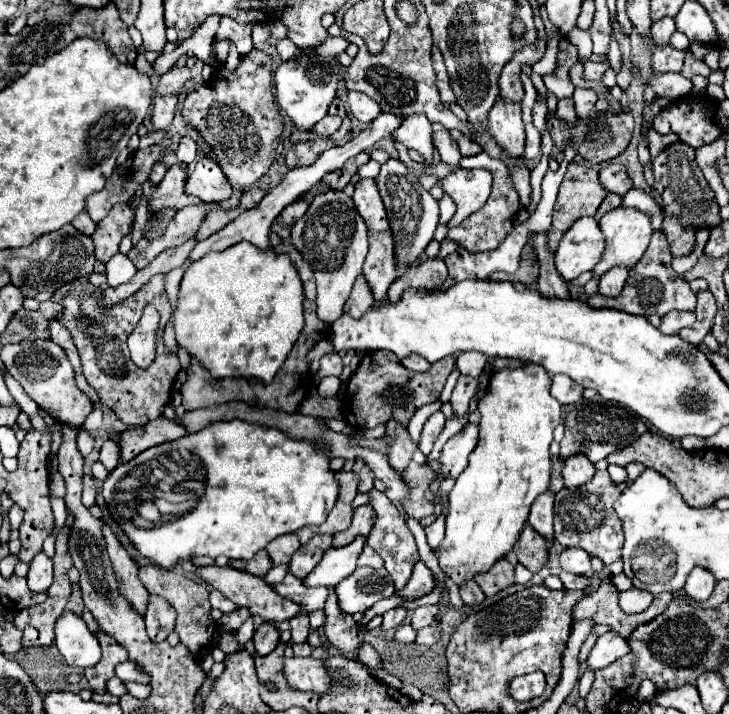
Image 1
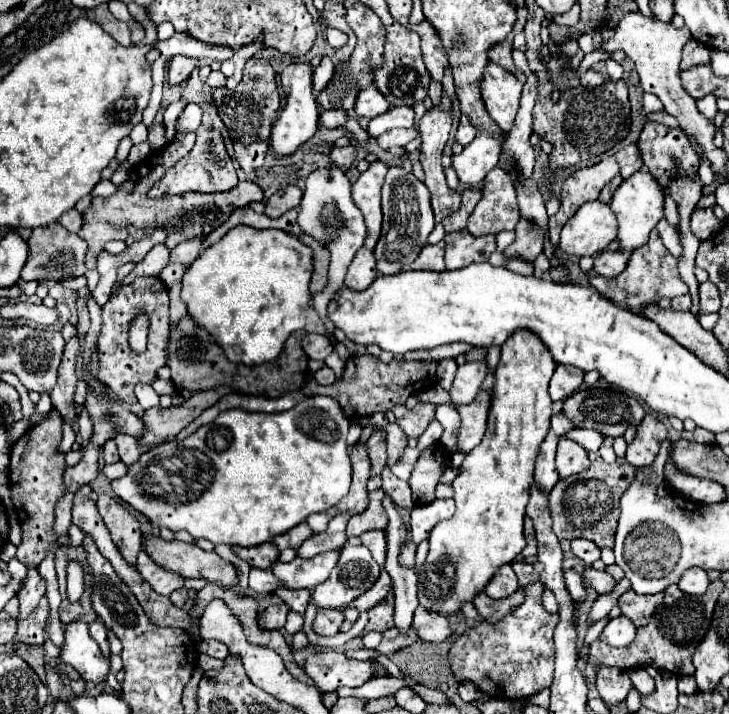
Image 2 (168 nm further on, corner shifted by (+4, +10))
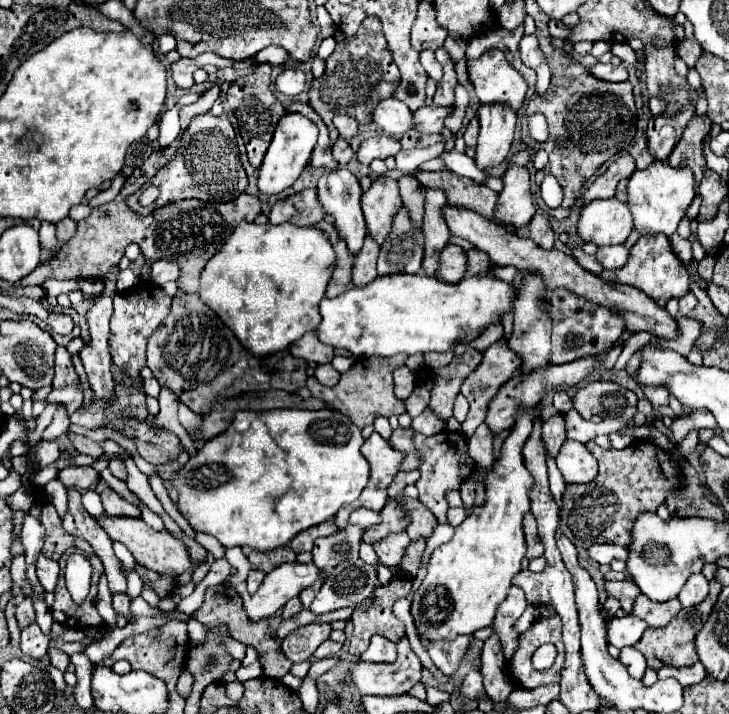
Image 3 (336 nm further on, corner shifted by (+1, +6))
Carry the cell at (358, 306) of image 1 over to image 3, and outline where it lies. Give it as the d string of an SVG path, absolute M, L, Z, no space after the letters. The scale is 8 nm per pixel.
M367 236L363 250L355 256L355 262L353 262L353 284L357 288L367 286L377 278L377 270L375 270L377 254L379 254L379 244Z

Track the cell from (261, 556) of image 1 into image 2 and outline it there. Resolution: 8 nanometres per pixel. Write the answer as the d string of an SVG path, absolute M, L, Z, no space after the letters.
M266 542L262 546L252 546L252 548L240 548L240 546L234 546L232 548L242 560L246 560L250 566L266 566L270 568L276 560L278 560L278 554L280 550L272 544L272 542Z

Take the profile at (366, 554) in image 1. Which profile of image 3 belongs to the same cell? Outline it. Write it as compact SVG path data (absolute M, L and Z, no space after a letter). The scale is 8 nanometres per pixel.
M407 532L389 534L389 536L383 538L381 542L375 542L375 544L373 544L373 550L375 550L375 554L379 556L379 564L389 566L389 568L399 566L401 558L403 558L403 552L405 552L405 548L409 546L409 542L411 542L411 540L409 540Z

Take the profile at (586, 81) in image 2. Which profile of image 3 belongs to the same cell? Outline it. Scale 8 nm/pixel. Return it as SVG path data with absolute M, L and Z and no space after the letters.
M597 62L593 68L591 68L591 74L599 80L605 80L605 82L625 82L627 80L627 70L625 66L613 66L613 64L601 64Z

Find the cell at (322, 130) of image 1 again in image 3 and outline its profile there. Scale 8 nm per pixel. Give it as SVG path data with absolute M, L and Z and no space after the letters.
M335 116L333 118L333 126L339 130L339 136L349 140L357 134L357 120L349 118L349 116Z

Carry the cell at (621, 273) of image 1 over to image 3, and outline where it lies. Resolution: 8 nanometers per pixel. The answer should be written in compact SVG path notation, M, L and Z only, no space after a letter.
M603 246L597 250L597 262L605 270L619 270L629 260L629 250L625 246Z

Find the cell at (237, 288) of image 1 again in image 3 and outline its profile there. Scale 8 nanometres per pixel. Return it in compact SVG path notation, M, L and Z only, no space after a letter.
M241 222L225 246L205 264L201 272L201 302L207 304L225 326L237 336L241 346L255 356L269 356L285 350L305 332L315 332L321 322L319 302L333 272L333 248L325 232L311 226L273 226Z

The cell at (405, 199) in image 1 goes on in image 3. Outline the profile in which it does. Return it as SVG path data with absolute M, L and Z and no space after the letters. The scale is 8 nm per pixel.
M401 206L401 210L393 218L393 228L389 236L381 244L377 274L417 274L423 264L423 248L423 230L411 220L409 210Z

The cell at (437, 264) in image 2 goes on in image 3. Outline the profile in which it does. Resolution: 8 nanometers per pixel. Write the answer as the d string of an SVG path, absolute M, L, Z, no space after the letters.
M447 244L439 252L439 278L445 282L457 282L465 276L465 252L459 246Z

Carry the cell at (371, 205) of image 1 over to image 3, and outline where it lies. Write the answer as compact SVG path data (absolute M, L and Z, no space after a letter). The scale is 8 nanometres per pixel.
M377 176L371 188L363 192L361 208L365 214L369 236L381 244L391 230L393 214L397 214L397 210L401 208L397 180L389 176Z

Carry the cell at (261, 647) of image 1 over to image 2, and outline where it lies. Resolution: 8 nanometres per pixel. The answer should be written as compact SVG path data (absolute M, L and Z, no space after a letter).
M286 602L272 604L260 614L260 626L266 630L282 630L288 612L290 612L290 606L286 606Z

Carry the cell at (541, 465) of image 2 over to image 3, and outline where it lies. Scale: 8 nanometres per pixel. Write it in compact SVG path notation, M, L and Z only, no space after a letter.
M555 414L543 422L543 446L551 458L557 458L561 444L565 442L565 420L563 414Z

